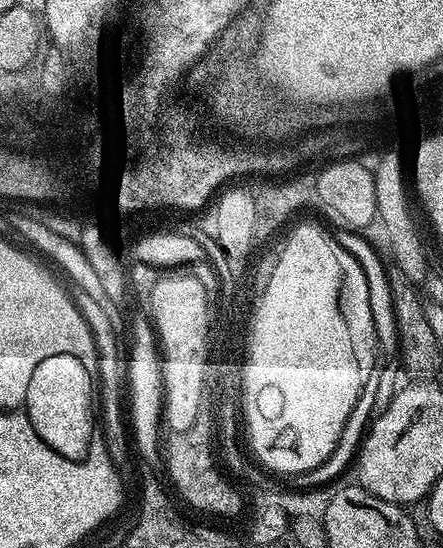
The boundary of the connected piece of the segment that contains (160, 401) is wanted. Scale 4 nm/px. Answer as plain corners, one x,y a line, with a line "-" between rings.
138,314
130,326
130,342
132,350
130,360
126,362
126,382
130,384
130,402
132,404
132,424
134,438
139,450
146,455
148,463
154,463
160,454
160,438
158,432
162,430
162,415
164,412
164,385
162,382
161,359
156,341
156,334
149,317

